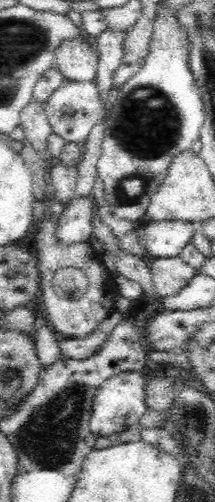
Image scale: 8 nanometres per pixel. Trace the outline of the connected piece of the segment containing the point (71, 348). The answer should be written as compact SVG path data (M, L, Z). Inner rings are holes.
M115 310L109 318L90 335L90 338L84 340L64 340L59 337L56 341L56 348L58 348L59 355L62 358L82 359L94 353L98 349L98 345L108 337L108 333L112 331L112 327L122 319L123 313Z

